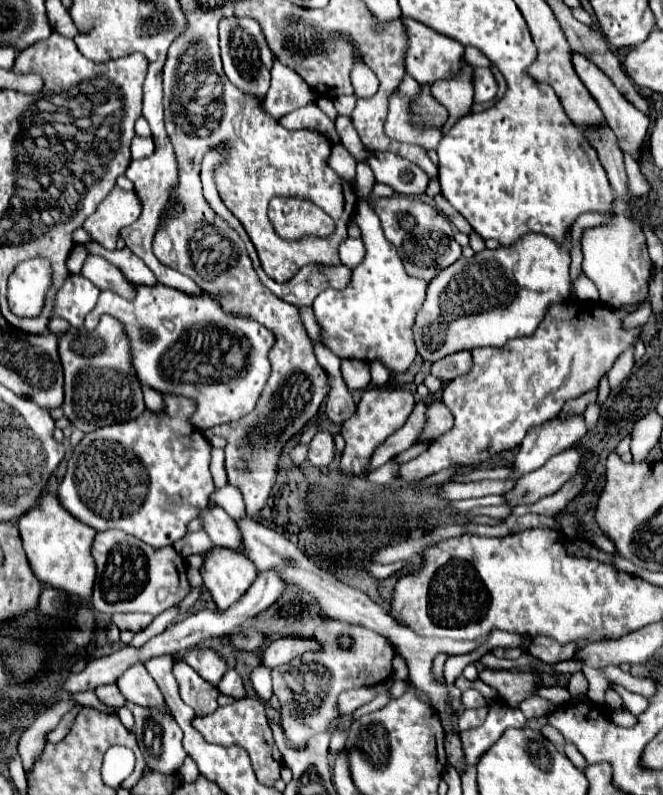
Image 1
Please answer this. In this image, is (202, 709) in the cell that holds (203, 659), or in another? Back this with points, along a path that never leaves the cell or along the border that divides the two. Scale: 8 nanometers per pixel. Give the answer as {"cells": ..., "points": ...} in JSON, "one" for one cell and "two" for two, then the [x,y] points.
{"cells":"two","points":[[182,660],[185,660],[205,681],[208,681],[211,685],[213,685],[213,687],[217,688]]}

